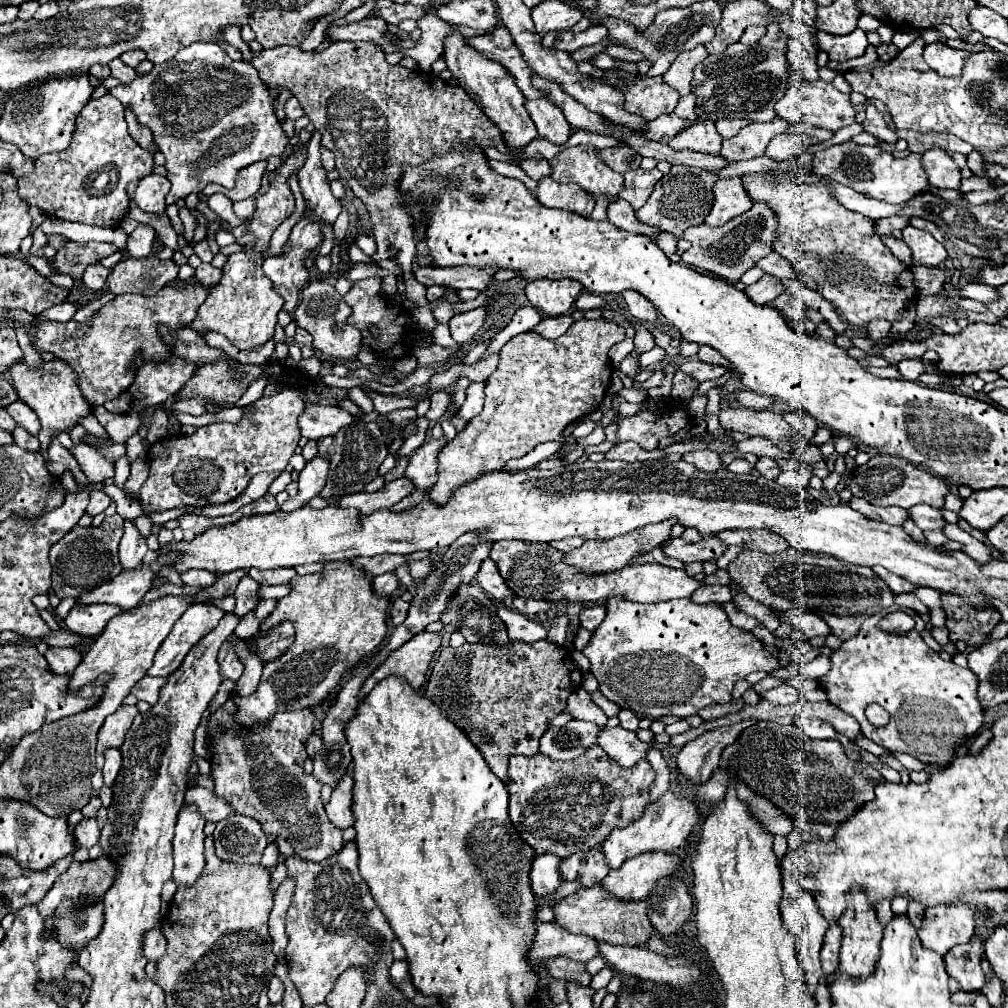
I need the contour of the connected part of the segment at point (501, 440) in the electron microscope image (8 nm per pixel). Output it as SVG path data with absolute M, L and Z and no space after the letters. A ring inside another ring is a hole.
M605 318L599 320L577 320L571 324L571 328L555 338L547 340L541 334L529 330L523 334L517 334L511 338L499 352L499 364L495 372L487 378L485 386L485 406L481 414L471 418L465 426L463 432L459 432L451 444L447 444L437 462L439 462L439 480L429 492L429 500L437 502L437 506L445 506L445 502L451 498L451 494L477 480L481 474L487 472L497 472L501 470L509 460L513 458L523 458L527 452L531 452L537 444L541 442L559 442L565 446L565 436L563 430L575 422L577 418L583 418L591 412L595 412L609 388L611 382L611 360L607 356L609 348L625 338L625 330L613 322L607 322Z

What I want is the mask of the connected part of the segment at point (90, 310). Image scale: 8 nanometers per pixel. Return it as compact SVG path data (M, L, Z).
M111 292L104 293L100 299L94 300L82 308L80 308L73 317L77 322L84 322L88 320L94 313L96 313L103 305L112 301L116 296Z

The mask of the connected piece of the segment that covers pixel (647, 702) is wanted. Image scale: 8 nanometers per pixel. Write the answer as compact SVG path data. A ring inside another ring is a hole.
M609 598L607 602L607 616L593 632L583 654L591 662L591 674L597 678L601 694L619 708L629 708L651 718L687 718L699 714L705 706L731 702L735 682L747 678L751 672L771 672L779 668L779 658L767 652L761 640L757 640L751 632L733 626L723 608L715 602L695 604L689 598L657 604L637 604L623 598Z

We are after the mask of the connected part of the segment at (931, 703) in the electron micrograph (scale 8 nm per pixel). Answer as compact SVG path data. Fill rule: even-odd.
M901 608L901 610L911 618L915 618L915 628L909 634L895 636L883 632L877 624L885 614L885 610L869 616L855 638L843 642L835 652L831 652L831 670L827 676L819 678L819 684L827 692L827 698L833 706L841 708L843 712L859 720L861 730L867 738L871 738L873 742L891 752L905 752L921 760L923 764L945 768L945 764L953 762L955 750L965 744L965 738L967 740L973 738L983 726L985 710L981 708L981 702L977 702L977 676L969 668L961 668L955 662L943 660L939 652L929 648L921 638L921 630L925 630L925 622L921 620L921 616L911 608ZM871 702L881 704L891 714L887 726L875 728L865 718L865 706Z

